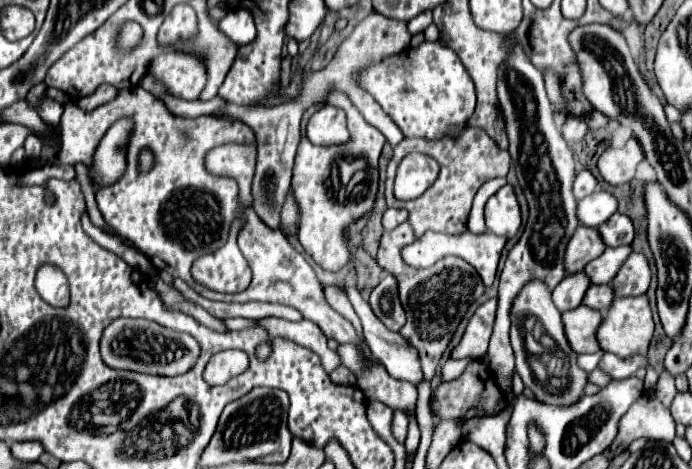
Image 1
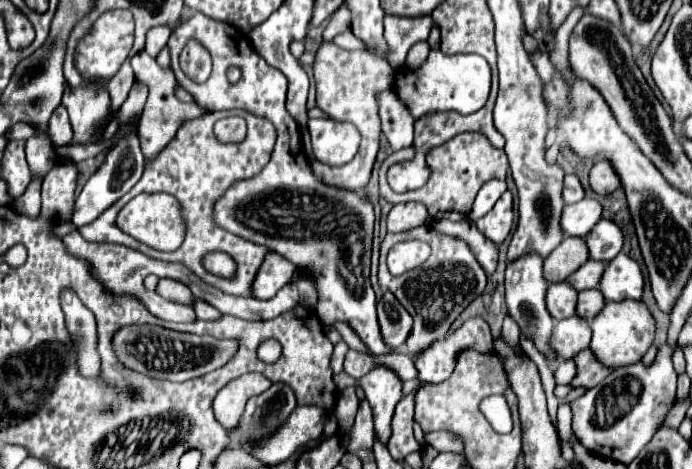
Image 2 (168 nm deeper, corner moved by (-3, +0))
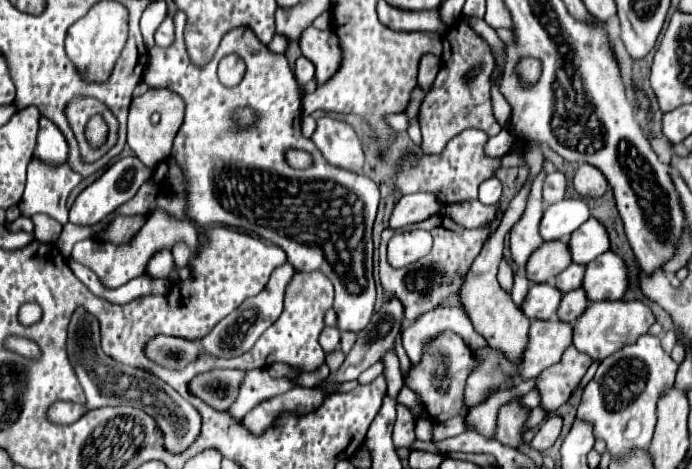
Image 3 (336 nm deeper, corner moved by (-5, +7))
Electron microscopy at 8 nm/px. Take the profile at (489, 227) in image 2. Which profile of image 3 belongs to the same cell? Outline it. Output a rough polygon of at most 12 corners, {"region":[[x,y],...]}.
{"region":[[479,200],[449,204],[445,214],[463,228],[493,222],[497,206]]}

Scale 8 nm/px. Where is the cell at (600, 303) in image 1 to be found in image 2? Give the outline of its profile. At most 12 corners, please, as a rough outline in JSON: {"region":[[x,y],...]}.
{"region":[[599,289],[579,293],[577,315],[591,321],[607,299]]}

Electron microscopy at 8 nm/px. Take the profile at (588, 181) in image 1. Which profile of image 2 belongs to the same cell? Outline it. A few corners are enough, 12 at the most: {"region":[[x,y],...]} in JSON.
{"region":[[567,175],[563,183],[565,203],[575,203],[585,197],[579,177]]}

